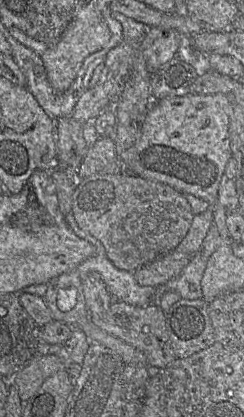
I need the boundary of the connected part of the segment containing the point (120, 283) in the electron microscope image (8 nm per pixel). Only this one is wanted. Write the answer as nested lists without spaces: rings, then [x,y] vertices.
[[[97,250],[77,267],[80,276],[96,272],[106,284],[115,300],[135,306],[145,306],[157,302],[155,288],[138,284],[131,271],[117,268],[106,256],[104,250]]]

